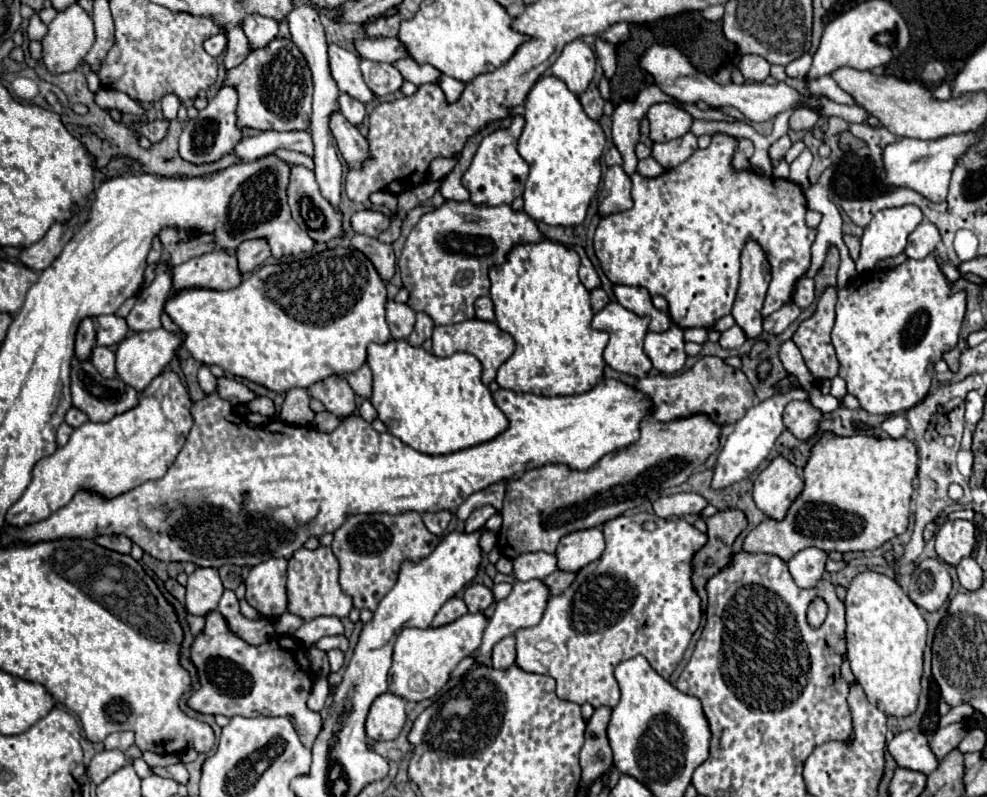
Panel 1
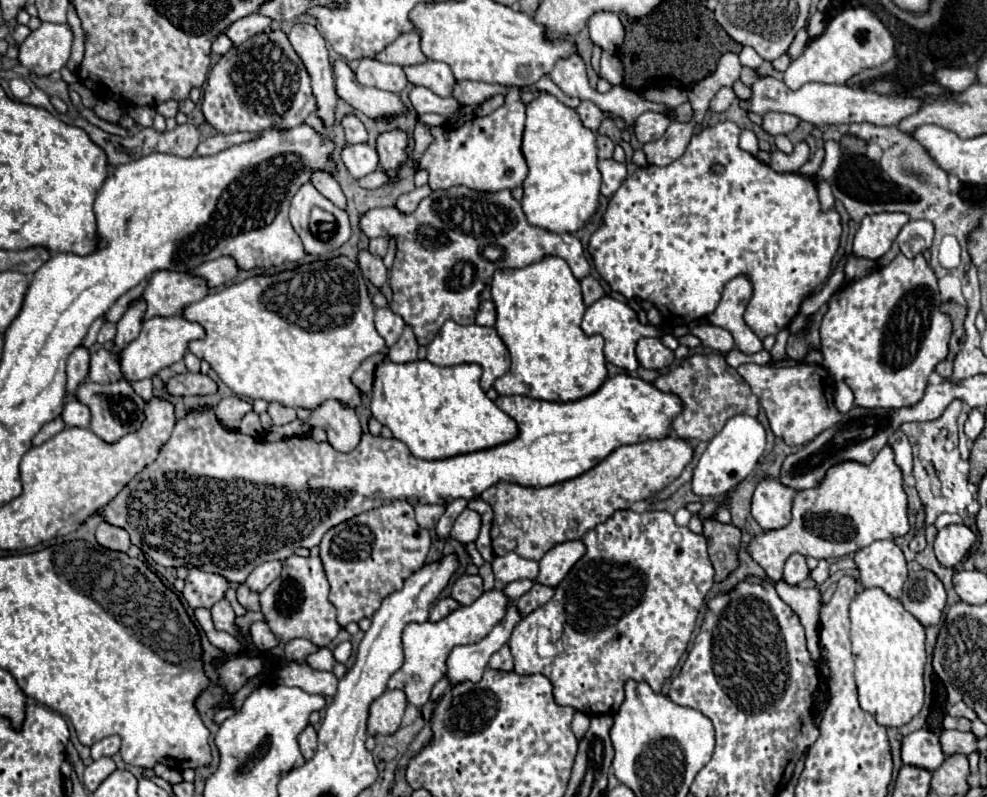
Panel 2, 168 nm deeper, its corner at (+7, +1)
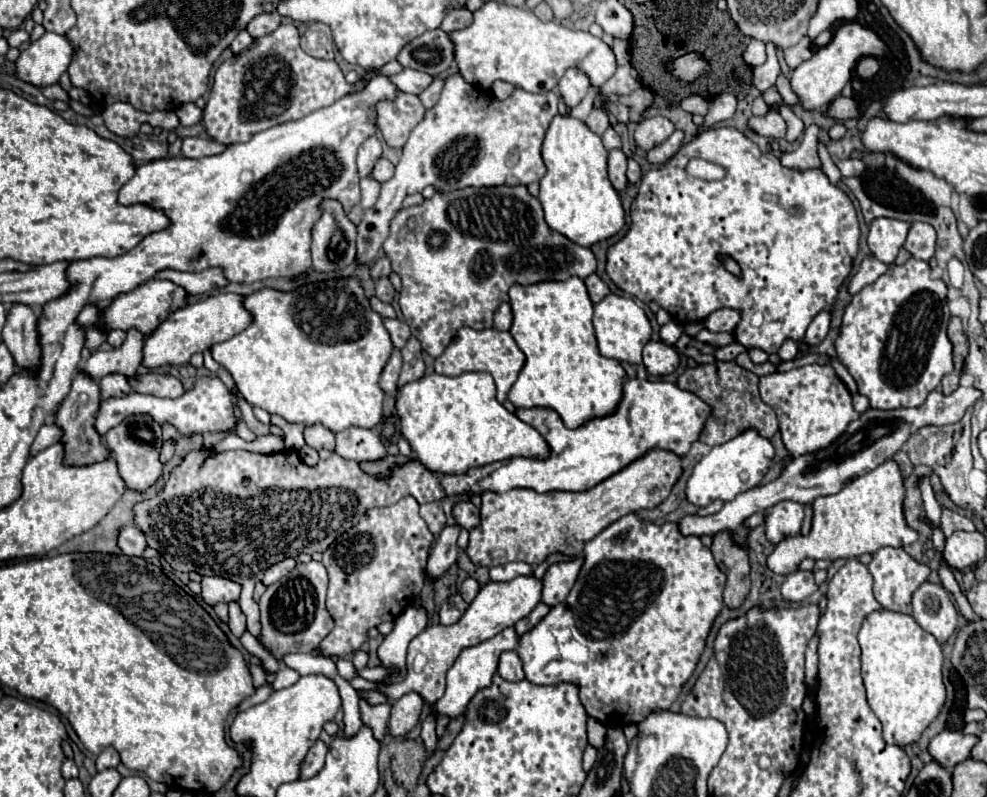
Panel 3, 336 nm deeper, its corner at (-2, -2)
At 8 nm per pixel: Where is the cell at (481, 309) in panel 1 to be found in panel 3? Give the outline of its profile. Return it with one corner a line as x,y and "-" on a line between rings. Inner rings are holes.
502,303
494,313
494,327
500,331
508,331
512,325
512,309
510,303

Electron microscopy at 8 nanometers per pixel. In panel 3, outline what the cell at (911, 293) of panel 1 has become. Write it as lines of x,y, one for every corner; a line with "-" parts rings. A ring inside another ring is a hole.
910,259
904,265
888,265
888,271
874,283
860,289
846,307
840,337
836,339
838,361
850,371
858,385
858,393
870,399
872,409
920,407
928,393
934,391
942,377
952,371
952,343
946,337
950,311
946,303
946,285
942,279
930,277
926,261

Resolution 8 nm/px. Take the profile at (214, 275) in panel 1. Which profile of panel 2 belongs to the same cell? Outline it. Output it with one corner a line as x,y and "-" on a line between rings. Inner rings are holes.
157,270
151,274
149,284
143,292
147,300
145,320
153,316
175,316
187,304
199,302
209,294
209,284
201,280
201,276
191,272
173,272
173,270

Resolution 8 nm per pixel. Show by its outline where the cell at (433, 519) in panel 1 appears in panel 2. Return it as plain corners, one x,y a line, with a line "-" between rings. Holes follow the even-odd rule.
425,504
425,506
415,506
415,516
417,516
417,524
421,524
421,528
435,528
437,520
441,518
441,514
445,512
445,506
431,506
431,504

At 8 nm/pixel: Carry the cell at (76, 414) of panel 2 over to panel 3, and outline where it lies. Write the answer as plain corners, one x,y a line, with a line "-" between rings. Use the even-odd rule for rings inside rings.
198,377
194,387
186,391
184,395
176,399
160,399
154,395
140,395
140,393
130,393
120,399
106,399
100,403
100,411
96,417
96,429
104,437
112,427
122,423
128,415
150,415
156,423
170,423
182,433
184,437
192,435
202,435
202,433
222,433
222,431
236,431
238,417
234,415
234,405
230,399
228,387
218,379
218,377

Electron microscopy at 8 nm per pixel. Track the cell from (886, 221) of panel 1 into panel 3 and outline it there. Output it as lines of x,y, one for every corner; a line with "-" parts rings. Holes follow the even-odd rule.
874,219
868,233
868,247
876,259
890,265
894,263
898,249
904,245
910,223
898,219

